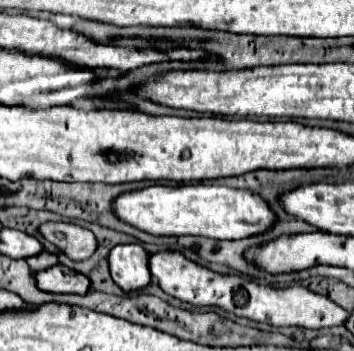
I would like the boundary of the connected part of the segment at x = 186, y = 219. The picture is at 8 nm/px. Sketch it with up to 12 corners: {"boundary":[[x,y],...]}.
{"boundary":[[153,184],[113,214],[153,236],[247,238],[275,212],[253,192]]}

